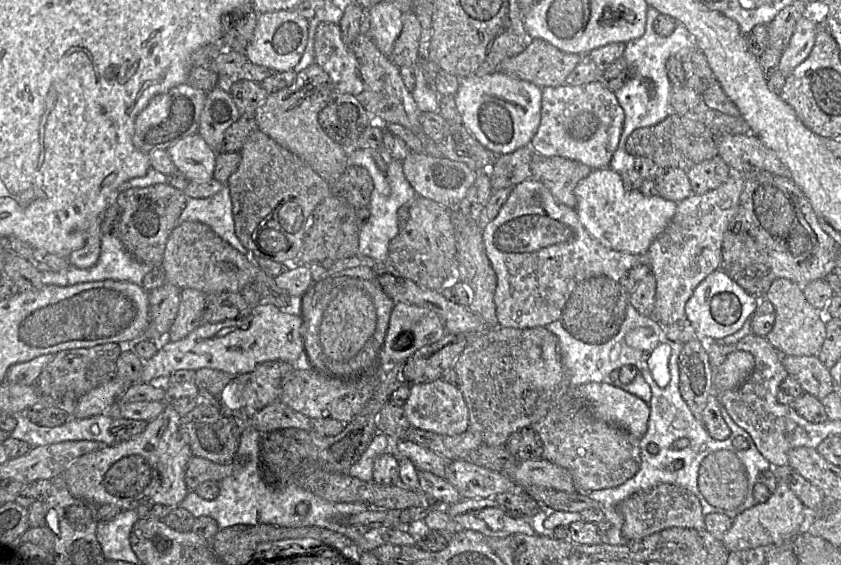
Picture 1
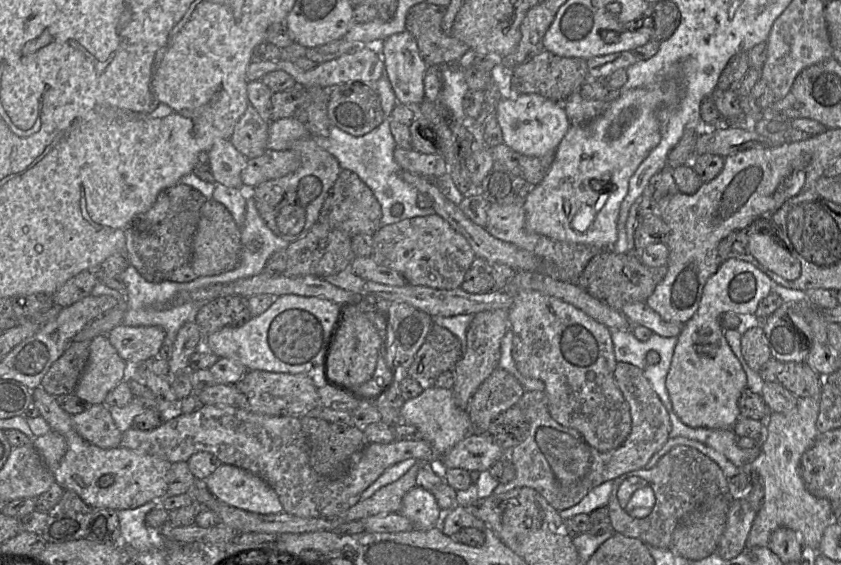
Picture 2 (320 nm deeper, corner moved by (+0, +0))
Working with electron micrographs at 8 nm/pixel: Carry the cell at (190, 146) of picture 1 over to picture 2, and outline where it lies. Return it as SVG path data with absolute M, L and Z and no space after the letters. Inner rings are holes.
M229 139L218 140L208 153L215 184L231 188L243 186L241 173L248 159L235 148Z

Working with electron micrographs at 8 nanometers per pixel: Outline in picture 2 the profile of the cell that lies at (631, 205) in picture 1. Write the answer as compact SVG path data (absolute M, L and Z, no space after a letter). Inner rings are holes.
M664 77L652 86L621 91L620 96L612 101L605 112L600 116L582 125L570 125L569 130L555 150L554 160L548 173L538 185L531 187L522 203L526 216L527 230L531 233L541 234L557 241L584 244L597 248L612 248L617 241L617 221L621 203L628 193L629 180L642 161L659 144L661 139L659 122L657 119L657 110L667 105L677 105L681 99L681 92L681 85L678 78Z

